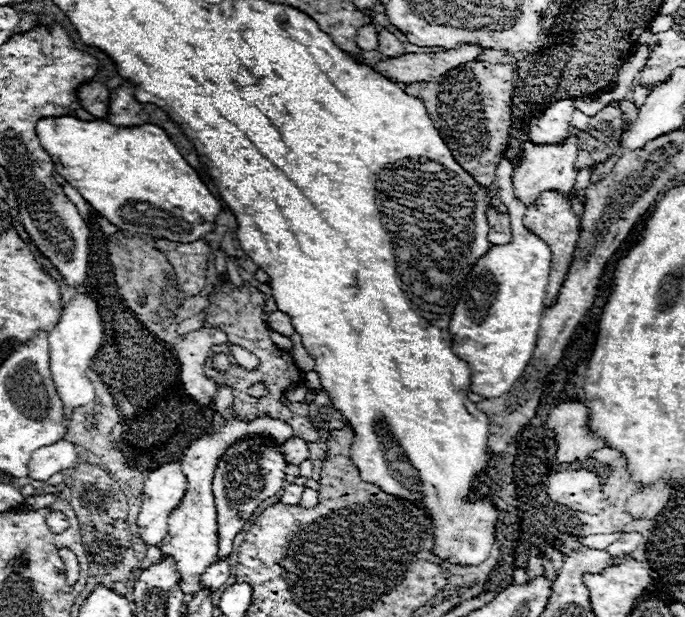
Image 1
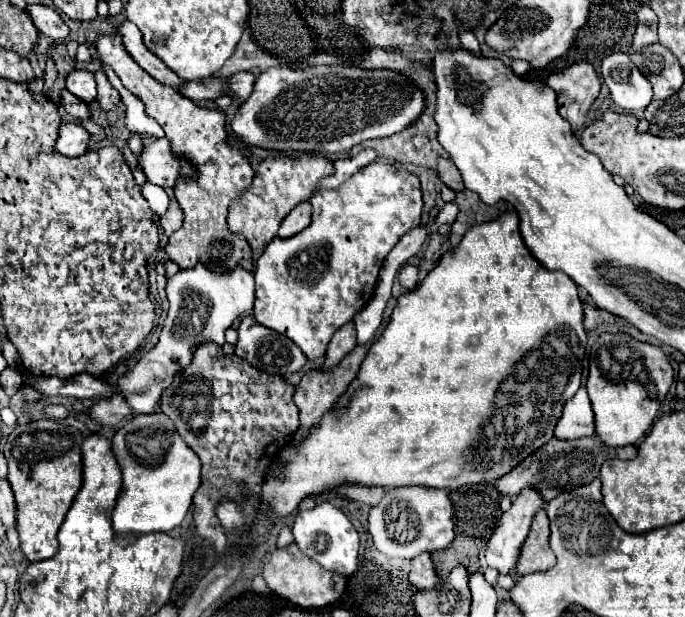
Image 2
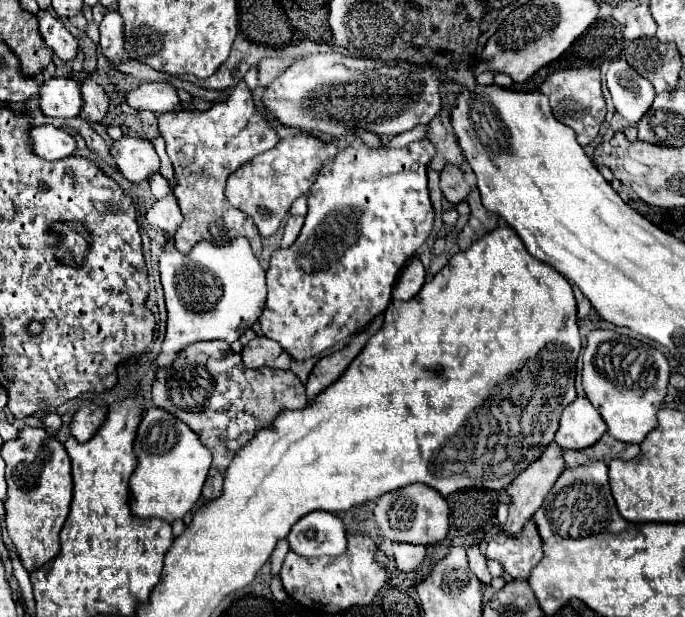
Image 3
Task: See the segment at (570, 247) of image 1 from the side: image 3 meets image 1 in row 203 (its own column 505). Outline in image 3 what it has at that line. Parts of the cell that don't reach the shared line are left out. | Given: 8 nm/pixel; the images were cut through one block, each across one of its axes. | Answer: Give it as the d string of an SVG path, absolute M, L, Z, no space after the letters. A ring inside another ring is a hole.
M528 520L524 530L516 536L494 534L488 542L488 558L502 562L504 570L514 580L526 580L528 572L544 558L542 538L534 520Z

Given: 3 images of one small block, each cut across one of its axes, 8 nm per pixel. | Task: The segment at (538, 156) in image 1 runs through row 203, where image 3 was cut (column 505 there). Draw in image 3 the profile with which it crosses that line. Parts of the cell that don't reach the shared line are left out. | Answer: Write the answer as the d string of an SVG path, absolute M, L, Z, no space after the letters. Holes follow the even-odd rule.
M552 442L552 448L548 448L548 452L544 452L544 456L540 456L540 460L536 460L536 464L532 464L532 468L526 468L514 482L512 486L506 490L510 494L510 514L508 520L502 524L502 532L506 534L518 534L524 524L534 516L534 512L542 506L546 494L552 490L554 482L558 480L558 476L564 470L564 460L560 456L560 446L556 442Z

